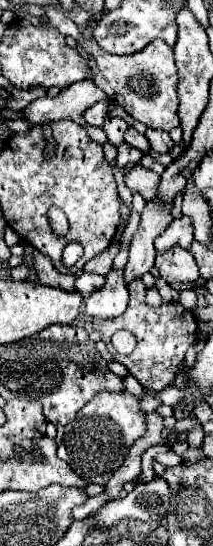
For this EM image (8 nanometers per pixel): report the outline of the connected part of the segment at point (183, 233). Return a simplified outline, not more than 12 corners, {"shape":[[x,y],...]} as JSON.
{"shape":[[187,215],[173,219],[155,239],[157,251],[173,245],[189,249],[193,223]]}

